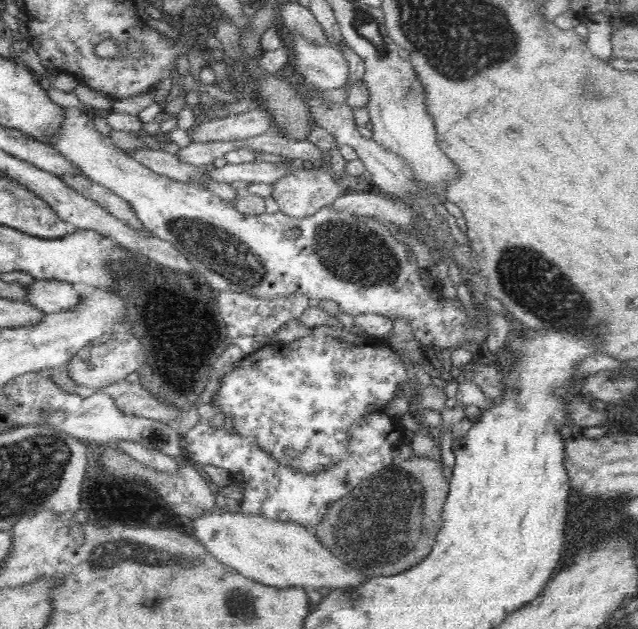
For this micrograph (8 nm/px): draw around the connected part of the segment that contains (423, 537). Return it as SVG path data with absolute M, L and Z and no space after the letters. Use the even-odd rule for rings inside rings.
M409 457L377 471L353 489L353 493L326 508L322 520L315 525L317 539L343 563L366 577L390 576L403 573L421 563L434 546L434 537L442 524L442 509L449 495L449 480L443 476L443 463L424 457Z

